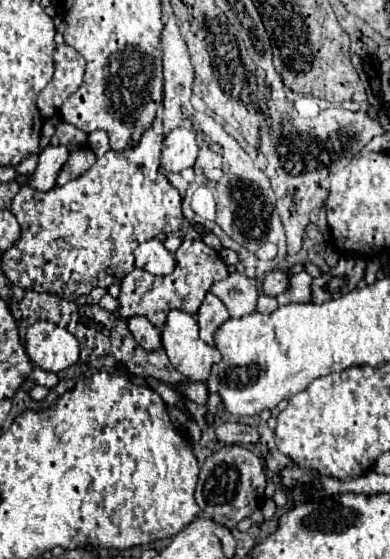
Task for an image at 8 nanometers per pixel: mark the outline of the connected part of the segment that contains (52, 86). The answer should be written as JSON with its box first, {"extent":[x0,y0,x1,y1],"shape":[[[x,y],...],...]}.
{"extent":[38,44,86,118],"shape":[[[68,44],[56,46],[54,50],[54,78],[52,82],[40,92],[38,96],[38,110],[44,118],[52,118],[62,102],[74,94],[84,78],[84,68],[86,68],[86,60]]]}

